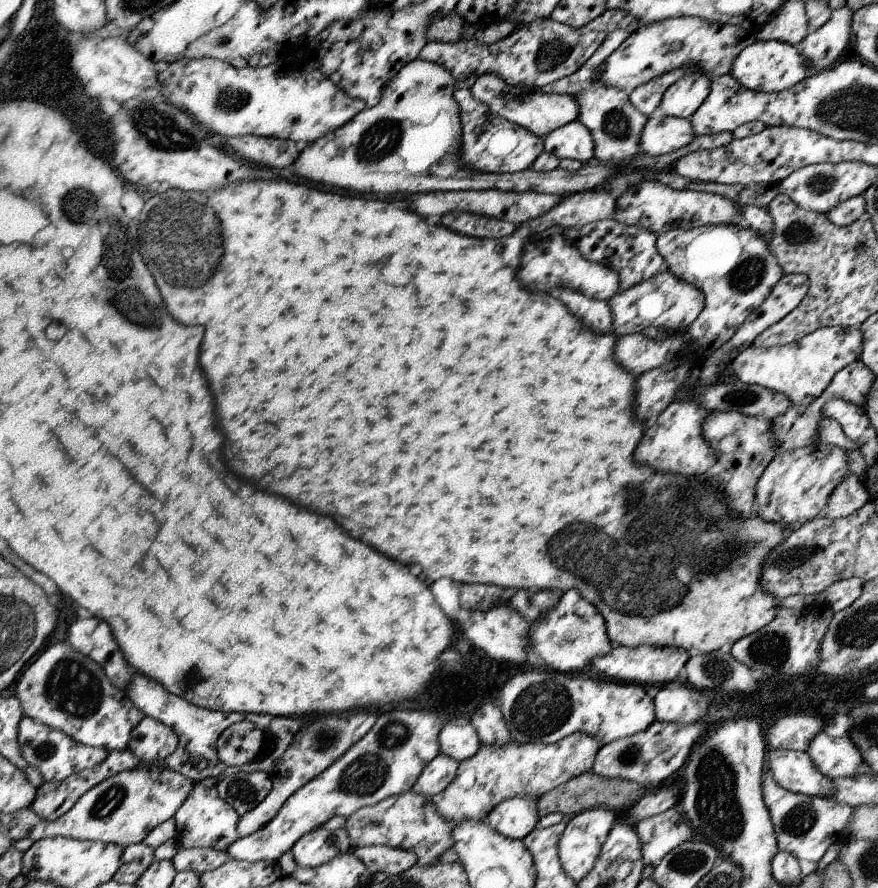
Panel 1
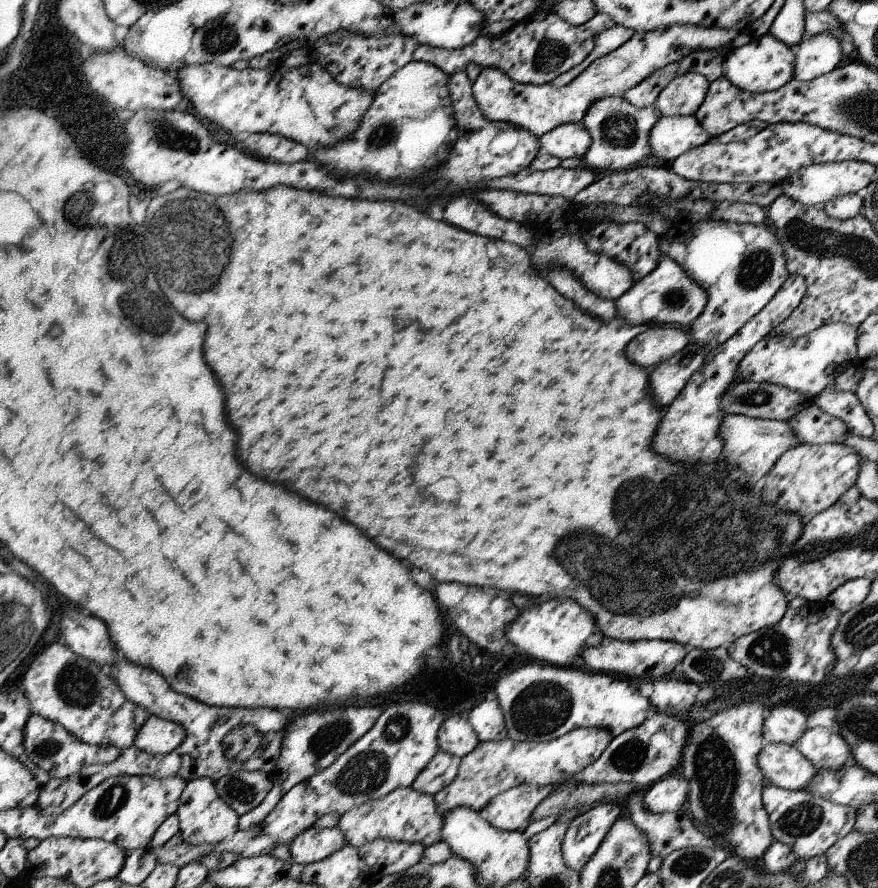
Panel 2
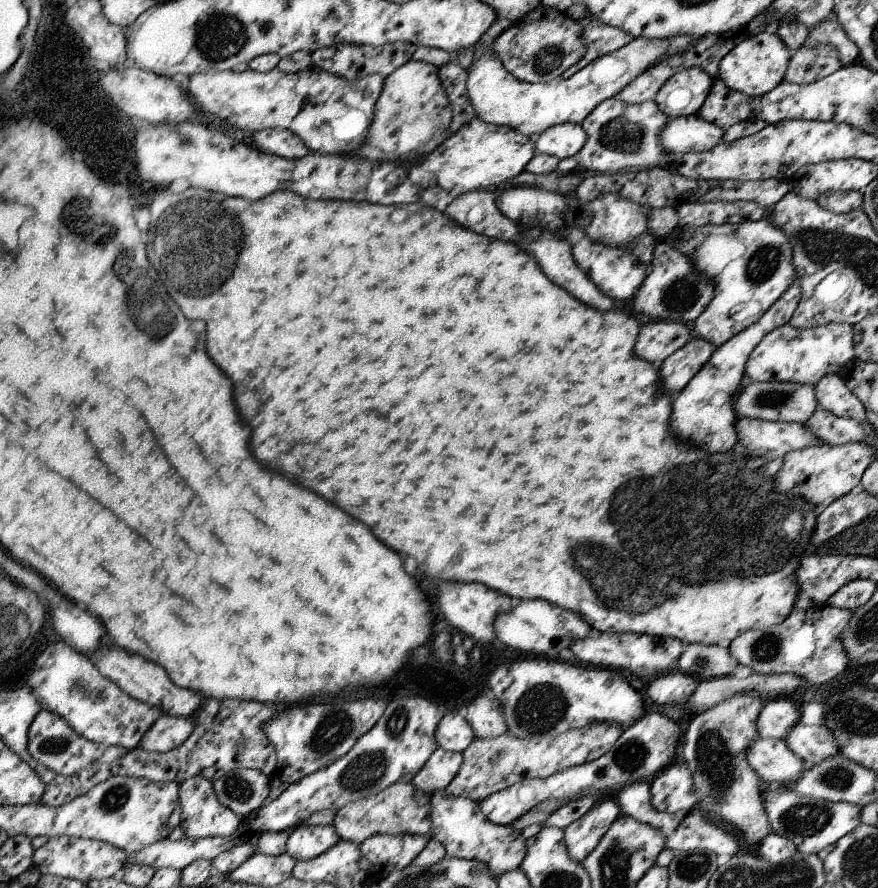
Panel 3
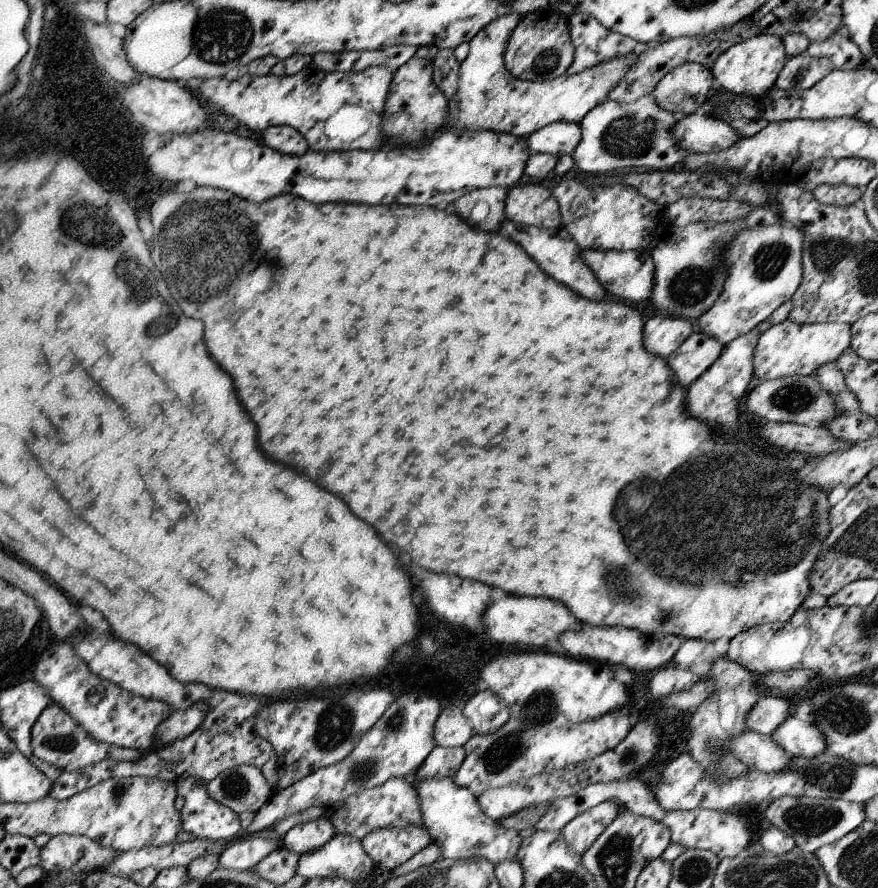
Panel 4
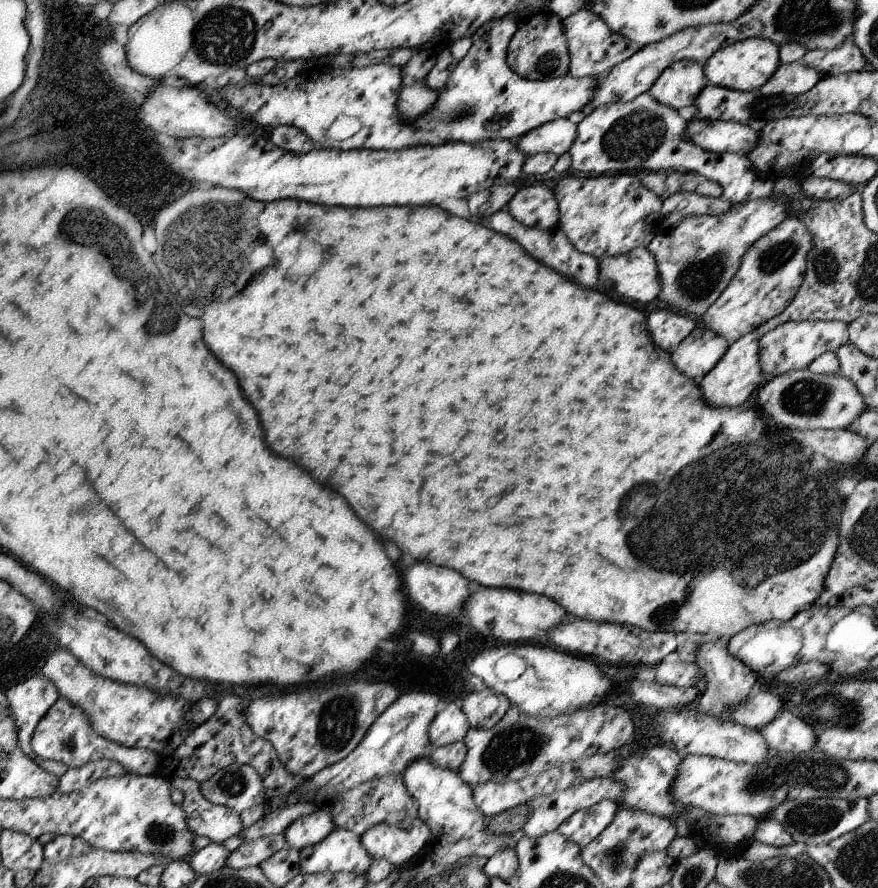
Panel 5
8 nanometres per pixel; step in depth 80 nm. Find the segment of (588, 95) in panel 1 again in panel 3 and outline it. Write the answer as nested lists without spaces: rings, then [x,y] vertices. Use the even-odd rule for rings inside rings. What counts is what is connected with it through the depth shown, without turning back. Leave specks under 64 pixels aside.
[[[590,14],[578,22],[583,26],[582,34],[587,51],[580,62],[561,74],[564,79],[573,76],[597,58],[626,46],[633,39],[633,36],[625,30],[604,24]],[[619,98],[601,102],[581,122],[587,139],[578,153],[579,166],[586,171],[616,174],[628,168],[652,168],[673,162],[672,156],[660,144],[660,131],[666,126],[668,118],[653,100],[637,105],[629,105]]]

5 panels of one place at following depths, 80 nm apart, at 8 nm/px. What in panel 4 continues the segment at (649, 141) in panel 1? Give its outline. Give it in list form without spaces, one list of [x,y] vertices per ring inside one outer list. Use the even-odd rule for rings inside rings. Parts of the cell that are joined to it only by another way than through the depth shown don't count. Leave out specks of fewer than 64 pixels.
[[[696,111],[694,114],[686,115],[671,130],[673,139],[677,145],[690,153],[713,153],[728,148],[738,139],[742,138],[733,130],[727,122],[717,119],[712,115]]]

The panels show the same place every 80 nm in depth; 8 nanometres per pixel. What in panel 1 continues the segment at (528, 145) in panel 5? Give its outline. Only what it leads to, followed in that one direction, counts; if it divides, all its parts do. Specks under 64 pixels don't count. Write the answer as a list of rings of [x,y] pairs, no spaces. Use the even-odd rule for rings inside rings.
[[[578,120],[554,129],[544,137],[544,151],[556,158],[586,163],[595,156],[592,133]]]

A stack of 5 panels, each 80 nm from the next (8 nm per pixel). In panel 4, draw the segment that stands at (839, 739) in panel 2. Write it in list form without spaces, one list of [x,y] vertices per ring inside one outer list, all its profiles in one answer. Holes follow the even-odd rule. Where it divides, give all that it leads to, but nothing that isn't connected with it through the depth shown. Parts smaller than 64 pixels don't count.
[[[790,716],[788,717],[772,734],[772,738],[780,745],[790,756],[793,757],[818,757],[820,753],[827,750],[827,742],[824,733],[814,722],[802,722],[802,720]]]

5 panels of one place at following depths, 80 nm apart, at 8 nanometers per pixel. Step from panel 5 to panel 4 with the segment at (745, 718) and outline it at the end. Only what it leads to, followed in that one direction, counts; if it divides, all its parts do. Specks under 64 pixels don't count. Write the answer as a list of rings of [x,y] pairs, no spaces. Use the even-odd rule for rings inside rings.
[[[766,696],[759,698],[756,706],[749,711],[745,728],[770,737],[790,716],[792,716],[792,709],[788,700]]]

